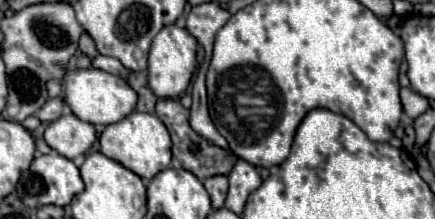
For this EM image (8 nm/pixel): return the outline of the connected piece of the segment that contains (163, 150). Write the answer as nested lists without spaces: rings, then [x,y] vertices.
[[[134,110],[124,120],[106,126],[106,130],[100,134],[100,152],[104,156],[120,162],[122,166],[126,166],[128,170],[138,174],[140,178],[150,180],[158,172],[166,170],[170,166],[170,134],[168,134],[166,126],[158,120],[158,116]]]

